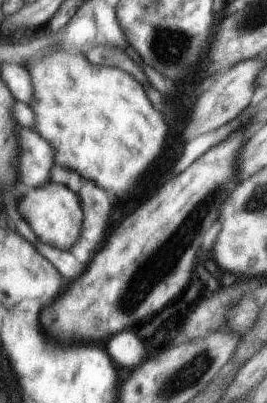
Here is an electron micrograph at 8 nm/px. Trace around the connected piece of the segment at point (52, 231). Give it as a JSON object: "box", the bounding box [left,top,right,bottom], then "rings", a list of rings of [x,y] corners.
{"box":[20,182,84,248],"rings":[[[50,182],[44,188],[30,190],[20,200],[20,214],[32,224],[32,228],[38,232],[38,236],[44,242],[56,244],[60,248],[72,248],[82,234],[84,226],[84,208],[76,192],[72,192],[68,186],[60,182]]]}

